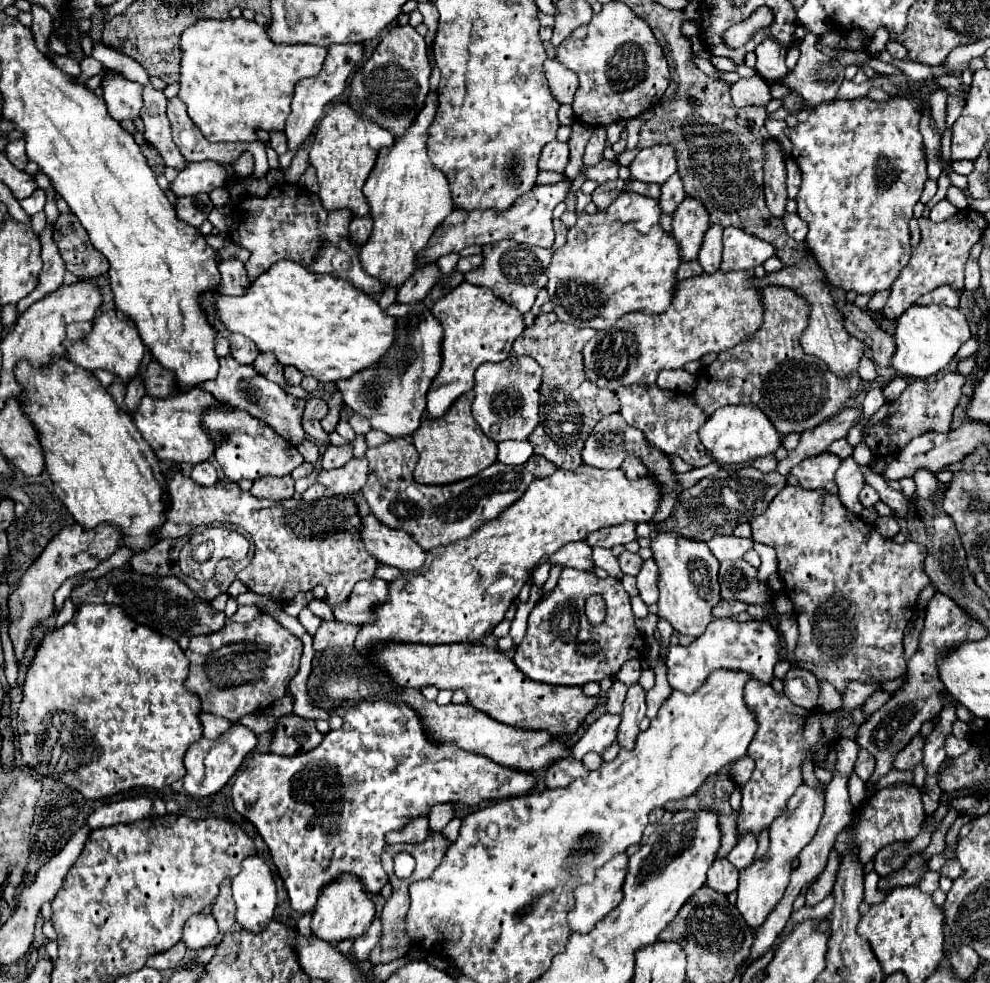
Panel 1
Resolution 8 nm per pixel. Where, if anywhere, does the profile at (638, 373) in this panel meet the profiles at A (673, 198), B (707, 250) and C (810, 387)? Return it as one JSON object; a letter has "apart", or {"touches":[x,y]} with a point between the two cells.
{"A":"apart","B":{"touches":[712,273]},"C":{"touches":[751,332]}}

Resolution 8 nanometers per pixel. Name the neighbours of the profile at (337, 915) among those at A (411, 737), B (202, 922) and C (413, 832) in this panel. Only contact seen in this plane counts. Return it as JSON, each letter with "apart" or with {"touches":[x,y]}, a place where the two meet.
{"A":{"touches":[336,879]},"B":"apart","C":"apart"}

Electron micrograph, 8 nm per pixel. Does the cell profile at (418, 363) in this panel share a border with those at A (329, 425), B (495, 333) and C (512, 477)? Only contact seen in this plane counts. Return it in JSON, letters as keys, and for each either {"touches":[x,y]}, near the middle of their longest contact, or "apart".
{"A":{"touches":[340,394]},"B":{"touches":[441,359]},"C":{"touches":[400,437]}}

